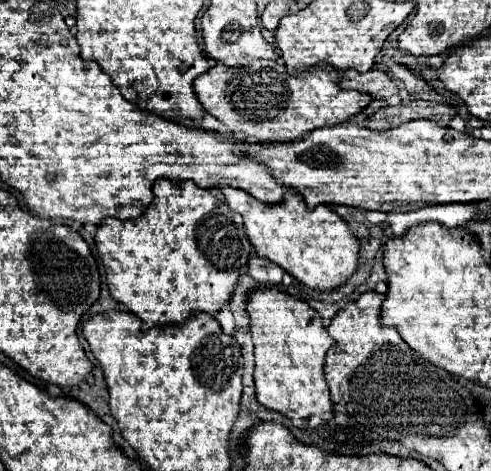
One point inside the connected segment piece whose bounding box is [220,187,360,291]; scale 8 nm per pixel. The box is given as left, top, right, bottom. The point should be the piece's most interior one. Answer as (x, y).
(318, 248)

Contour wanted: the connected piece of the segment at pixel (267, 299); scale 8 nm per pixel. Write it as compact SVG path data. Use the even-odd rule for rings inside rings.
M278 289L252 291L246 311L252 321L258 401L286 415L298 429L316 429L334 419L334 403L324 377L324 357L334 339L324 329L320 315L308 303Z

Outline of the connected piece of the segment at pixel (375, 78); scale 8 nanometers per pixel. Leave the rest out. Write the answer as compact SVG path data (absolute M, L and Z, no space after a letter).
M348 69L342 73L342 87L368 93L372 99L388 99L398 93L396 83L384 71L358 73L354 69Z

